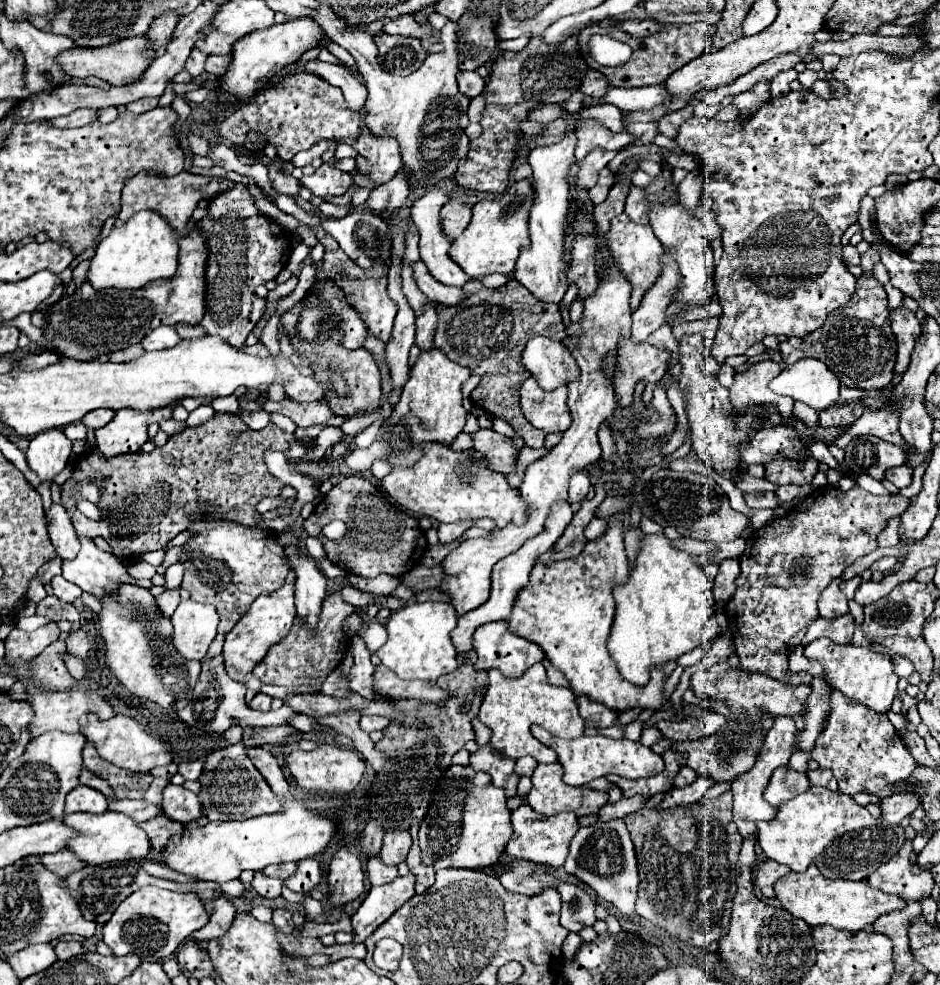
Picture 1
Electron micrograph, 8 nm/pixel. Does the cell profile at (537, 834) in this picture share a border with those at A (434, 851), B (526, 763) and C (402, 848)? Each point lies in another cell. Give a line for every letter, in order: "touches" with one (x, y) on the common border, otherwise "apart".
A: touches (512, 831)
B: apart
C: apart

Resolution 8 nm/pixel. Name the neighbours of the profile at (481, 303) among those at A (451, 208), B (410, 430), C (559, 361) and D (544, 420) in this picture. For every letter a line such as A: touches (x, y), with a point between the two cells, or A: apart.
A: apart
B: touches (453, 360)
C: touches (525, 346)
D: touches (522, 411)

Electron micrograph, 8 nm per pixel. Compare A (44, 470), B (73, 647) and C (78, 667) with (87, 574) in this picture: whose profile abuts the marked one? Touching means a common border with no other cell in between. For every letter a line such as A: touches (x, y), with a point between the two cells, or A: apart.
A: apart
B: apart
C: apart

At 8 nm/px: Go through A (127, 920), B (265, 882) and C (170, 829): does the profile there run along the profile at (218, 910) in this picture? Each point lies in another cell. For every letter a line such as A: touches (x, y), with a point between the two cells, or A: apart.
A: touches (206, 923)
B: apart
C: apart

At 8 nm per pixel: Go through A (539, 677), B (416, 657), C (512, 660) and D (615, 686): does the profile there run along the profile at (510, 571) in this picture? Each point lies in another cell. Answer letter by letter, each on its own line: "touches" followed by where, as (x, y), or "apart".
A: apart
B: touches (451, 638)
C: touches (483, 624)
D: touches (522, 589)

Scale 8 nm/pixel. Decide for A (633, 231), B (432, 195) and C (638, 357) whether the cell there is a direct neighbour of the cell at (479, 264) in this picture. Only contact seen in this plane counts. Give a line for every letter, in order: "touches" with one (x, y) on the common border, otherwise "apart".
A: apart
B: touches (456, 262)
C: apart

